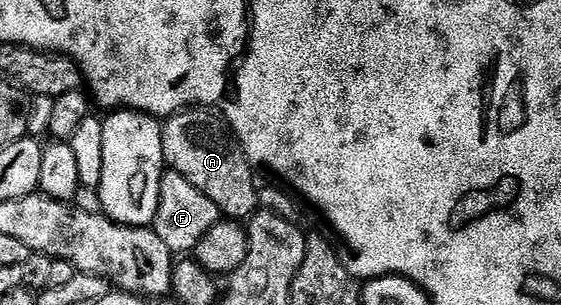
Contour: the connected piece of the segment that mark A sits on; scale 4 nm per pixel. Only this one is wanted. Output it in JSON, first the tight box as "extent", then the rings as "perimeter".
{"extent":[162,106,259,222],"perimeter":[[[195,106],[184,108],[162,124],[162,141],[167,169],[179,172],[200,194],[212,198],[223,217],[246,222],[259,211],[259,185],[254,185],[255,169],[248,162],[229,124],[217,111]]]}

